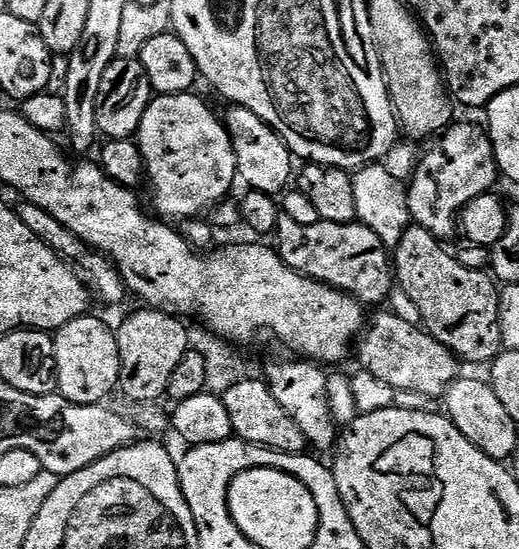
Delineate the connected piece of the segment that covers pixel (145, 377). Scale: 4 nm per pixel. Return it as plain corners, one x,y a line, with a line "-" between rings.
151,306
141,307
141,312
132,312
120,328
115,329
120,355
119,391
132,400
133,405
151,405
159,396
163,397
170,386
170,378
190,350
188,328
181,317

